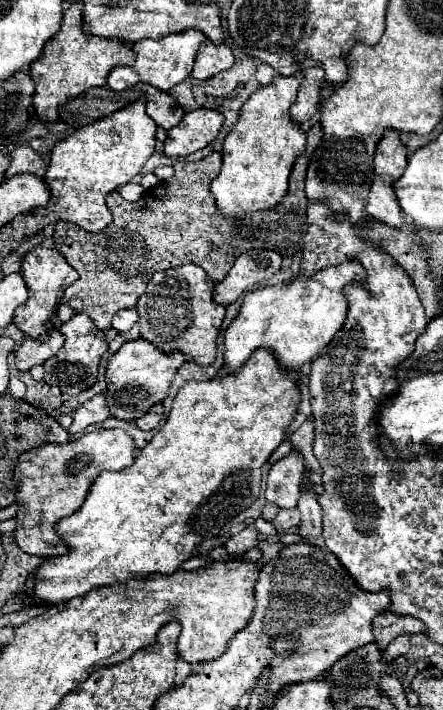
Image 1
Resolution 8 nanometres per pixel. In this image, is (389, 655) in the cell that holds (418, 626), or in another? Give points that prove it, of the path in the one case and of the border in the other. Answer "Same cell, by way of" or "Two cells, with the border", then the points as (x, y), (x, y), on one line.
Two cells, with the border (382, 651), (384, 651), (384, 649), (387, 648), (389, 644), (391, 644), (391, 642), (394, 642), (395, 638), (398, 638), (402, 635), (410, 635)

